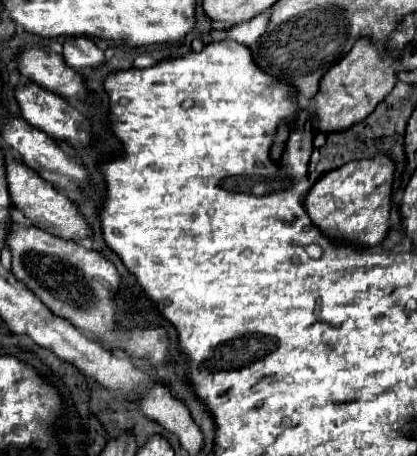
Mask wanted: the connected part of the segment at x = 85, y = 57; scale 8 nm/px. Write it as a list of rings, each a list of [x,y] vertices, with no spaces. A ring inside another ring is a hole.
[[[84,36],[70,38],[62,44],[62,56],[66,66],[72,70],[82,70],[82,68],[94,68],[104,62],[104,52],[96,48],[96,44]]]

